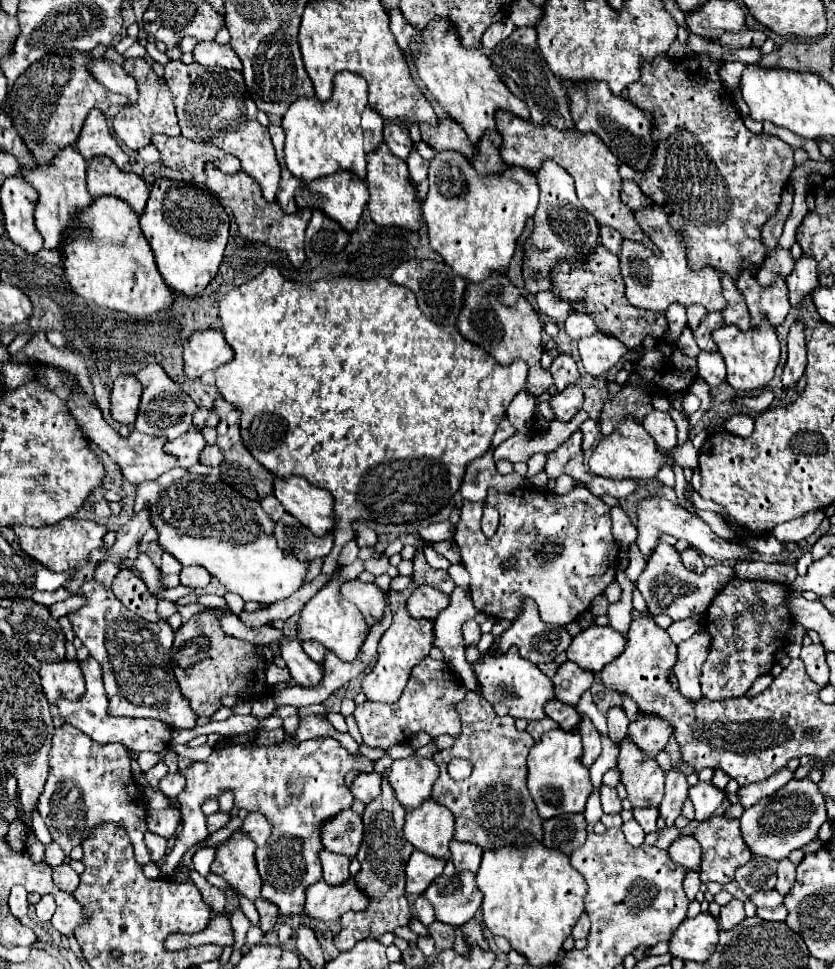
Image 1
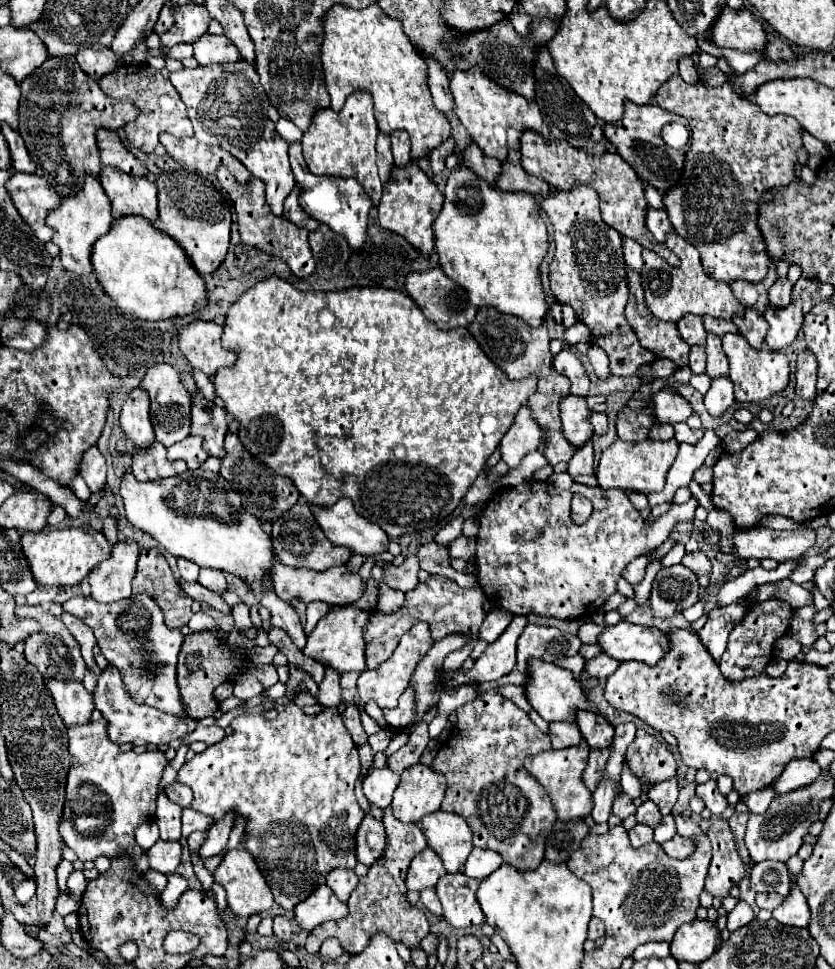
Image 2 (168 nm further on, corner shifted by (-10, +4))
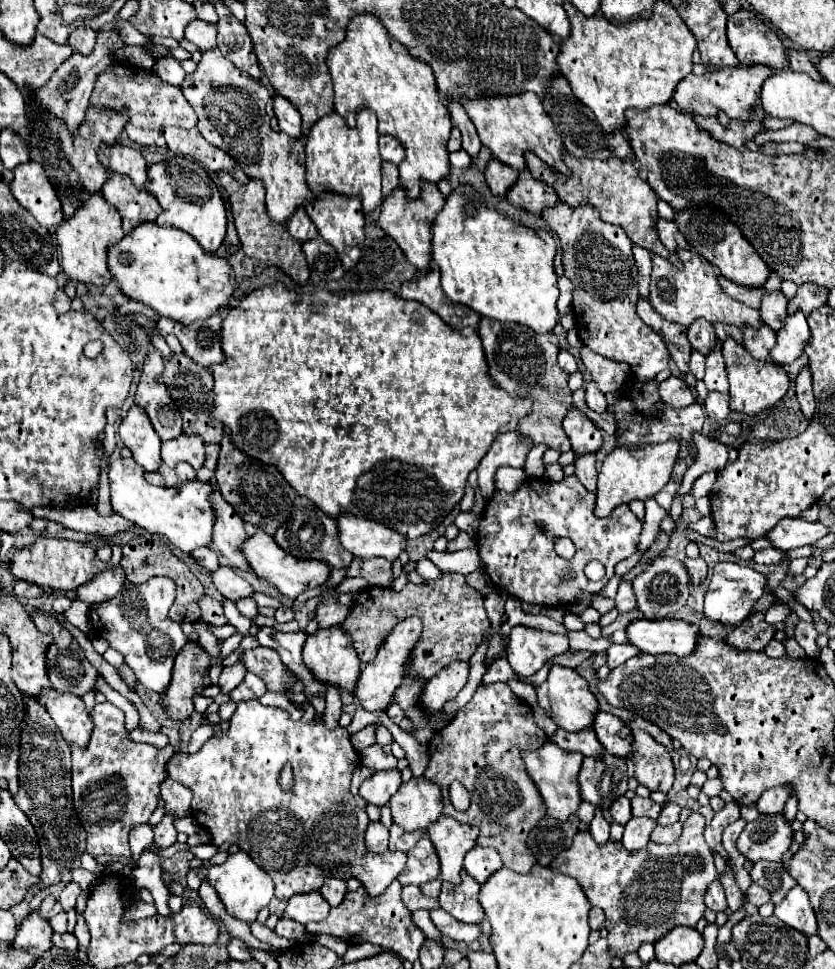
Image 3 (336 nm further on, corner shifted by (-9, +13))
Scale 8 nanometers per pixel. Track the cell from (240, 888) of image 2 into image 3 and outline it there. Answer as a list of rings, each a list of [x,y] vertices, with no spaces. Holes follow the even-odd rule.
[[[236,851],[236,853],[228,855],[226,863],[212,865],[208,869],[208,881],[216,889],[218,897],[222,899],[222,903],[226,905],[228,915],[232,915],[236,919],[242,919],[246,923],[256,921],[258,911],[262,907],[266,907],[270,903],[270,899],[274,897],[274,883],[272,883],[272,879],[266,875],[266,871],[262,871],[250,859],[250,855],[246,855],[246,851]]]

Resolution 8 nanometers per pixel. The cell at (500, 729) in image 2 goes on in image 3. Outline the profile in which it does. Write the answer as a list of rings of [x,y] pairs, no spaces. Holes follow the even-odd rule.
[[[492,683],[480,685],[458,715],[436,731],[428,743],[430,763],[424,777],[442,787],[442,813],[480,827],[478,845],[494,847],[500,853],[504,867],[516,873],[528,873],[534,867],[536,859],[530,847],[526,847],[526,837],[546,815],[546,805],[542,803],[534,781],[526,775],[520,755],[526,749],[532,751],[540,747],[544,741],[546,733],[534,723],[530,705],[518,699],[506,683]],[[452,781],[460,781],[472,797],[466,811],[454,809],[450,803],[448,787]]]

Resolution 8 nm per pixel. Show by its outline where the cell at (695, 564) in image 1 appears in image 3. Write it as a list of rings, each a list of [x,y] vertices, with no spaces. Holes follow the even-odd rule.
[[[686,557],[686,559],[684,559],[684,565],[686,565],[688,573],[690,573],[690,581],[692,581],[692,585],[700,585],[700,583],[706,579],[708,565],[706,565],[706,561],[704,561],[702,557],[696,557],[696,559]]]

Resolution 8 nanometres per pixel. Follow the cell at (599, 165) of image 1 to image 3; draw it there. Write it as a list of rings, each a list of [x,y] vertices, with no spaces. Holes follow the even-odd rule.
[[[526,151],[526,165],[530,167],[532,175],[536,179],[552,185],[554,191],[558,193],[560,201],[566,201],[570,207],[578,207],[582,201],[590,203],[592,207],[596,207],[600,211],[600,219],[604,219],[606,223],[620,225],[626,231],[626,235],[632,239],[632,243],[652,251],[652,253],[658,253],[660,257],[666,257],[672,263],[678,261],[678,257],[672,251],[668,251],[662,245],[662,241],[658,239],[658,233],[656,233],[658,195],[654,195],[652,187],[644,179],[640,179],[636,165],[632,165],[630,161],[622,161],[622,159],[600,161],[600,159],[578,159],[574,155],[564,155],[564,163],[570,169],[570,177],[562,177],[562,173],[558,173],[552,167],[546,167],[546,163],[542,163],[542,159],[538,159],[534,153]]]

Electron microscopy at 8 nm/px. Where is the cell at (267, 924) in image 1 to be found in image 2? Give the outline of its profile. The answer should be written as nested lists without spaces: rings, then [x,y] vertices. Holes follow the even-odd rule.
[[[275,916],[273,918],[273,934],[277,936],[277,940],[289,942],[291,940],[291,924],[289,924],[289,920],[283,918],[283,916]]]

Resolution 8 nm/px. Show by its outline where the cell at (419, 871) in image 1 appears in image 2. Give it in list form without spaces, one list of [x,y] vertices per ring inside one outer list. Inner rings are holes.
[[[425,848],[411,860],[411,866],[409,866],[407,878],[405,878],[405,886],[409,890],[417,890],[417,892],[421,892],[425,888],[435,888],[437,880],[445,874],[447,874],[447,870],[443,868],[439,856],[435,856],[435,852],[431,852],[431,848]]]

